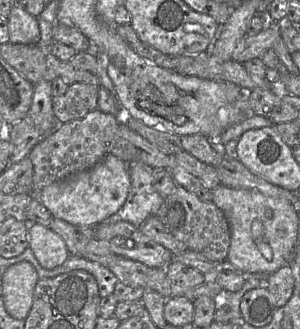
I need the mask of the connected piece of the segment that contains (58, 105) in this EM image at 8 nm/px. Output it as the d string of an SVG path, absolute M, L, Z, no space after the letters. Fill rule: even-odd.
M77 82L68 85L63 95L53 96L53 112L58 121L66 123L80 119L96 109L99 87Z

